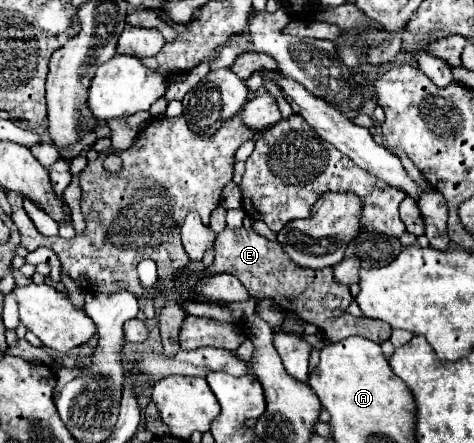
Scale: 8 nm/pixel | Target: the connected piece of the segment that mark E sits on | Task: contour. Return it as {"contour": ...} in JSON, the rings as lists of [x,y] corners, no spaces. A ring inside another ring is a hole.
{"contour":[[[242,226],[238,230],[230,230],[230,228],[222,230],[218,234],[218,238],[216,238],[216,260],[214,260],[214,266],[206,268],[206,272],[196,276],[196,278],[200,280],[202,276],[222,274],[222,272],[236,276],[244,284],[248,294],[256,296],[258,300],[272,298],[284,310],[296,312],[302,320],[318,326],[318,330],[324,334],[326,342],[330,342],[330,344],[340,342],[340,340],[350,338],[350,336],[362,336],[362,338],[368,338],[368,340],[372,340],[376,344],[382,344],[392,334],[392,328],[388,324],[380,322],[380,320],[352,316],[352,314],[346,312],[346,308],[350,306],[350,302],[354,298],[350,294],[350,288],[346,284],[340,284],[334,278],[332,268],[324,268],[324,270],[300,268],[298,264],[288,260],[288,254],[280,246],[280,242],[270,242],[268,238],[256,234],[252,228],[244,228]],[[336,308],[344,310],[344,314],[340,318],[334,316]],[[342,320],[346,320],[350,324],[342,324]]]}

